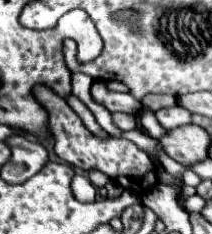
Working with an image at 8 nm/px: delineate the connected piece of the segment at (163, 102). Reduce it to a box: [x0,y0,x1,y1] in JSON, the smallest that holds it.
[141,94,177,111]

